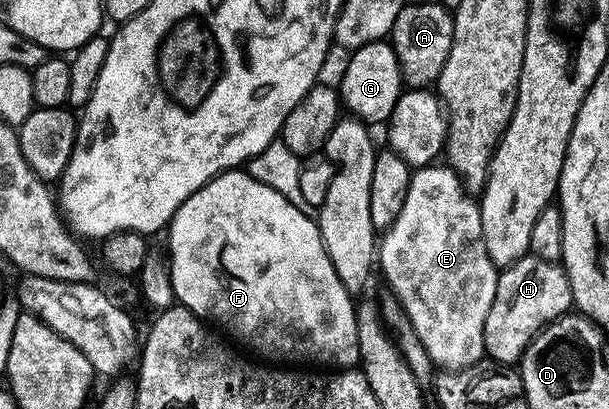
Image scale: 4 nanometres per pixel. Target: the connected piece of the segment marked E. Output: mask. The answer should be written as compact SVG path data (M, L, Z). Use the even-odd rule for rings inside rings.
M435 167L418 169L412 175L405 206L401 206L397 222L378 245L377 262L383 266L391 283L390 291L398 296L409 314L432 365L443 370L460 370L471 368L479 359L484 359L483 327L489 306L493 306L499 272L485 250L478 203L468 195L450 167Z

